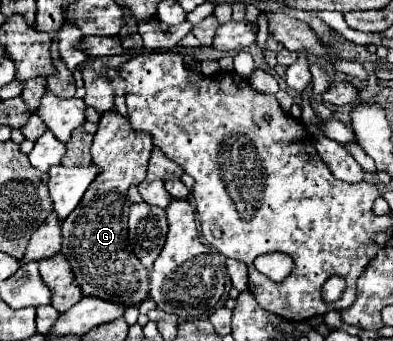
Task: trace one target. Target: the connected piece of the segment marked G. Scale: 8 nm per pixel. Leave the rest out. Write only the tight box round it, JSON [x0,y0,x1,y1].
[60,111,152,305]

